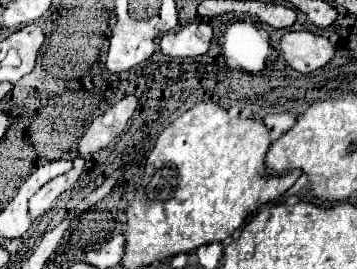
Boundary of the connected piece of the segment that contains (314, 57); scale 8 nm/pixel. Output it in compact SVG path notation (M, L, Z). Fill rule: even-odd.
M289 30L281 38L281 52L287 64L299 72L323 68L335 54L333 44L309 30Z

